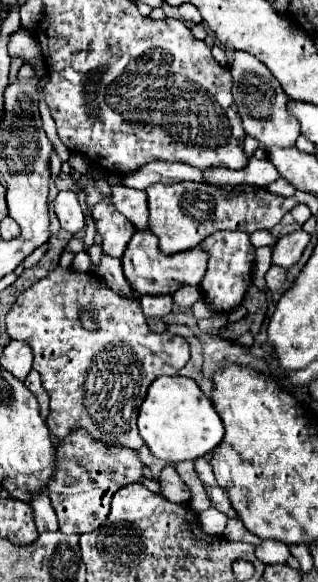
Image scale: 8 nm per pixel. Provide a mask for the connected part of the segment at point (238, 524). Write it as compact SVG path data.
M228 520L224 536L228 540L236 540L236 542L250 542L250 544L260 544L262 542L258 536L254 536L252 532L246 530L246 526L242 524L242 520Z

